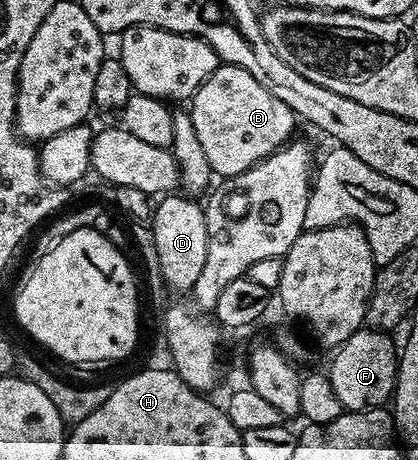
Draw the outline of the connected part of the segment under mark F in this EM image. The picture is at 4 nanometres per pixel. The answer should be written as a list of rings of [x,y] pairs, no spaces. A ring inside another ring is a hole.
[[[361,327],[346,342],[335,349],[332,369],[327,376],[338,396],[341,409],[350,412],[364,412],[368,408],[379,408],[393,399],[396,391],[396,370],[398,348],[392,345],[393,337],[386,332],[375,332],[373,328]]]

